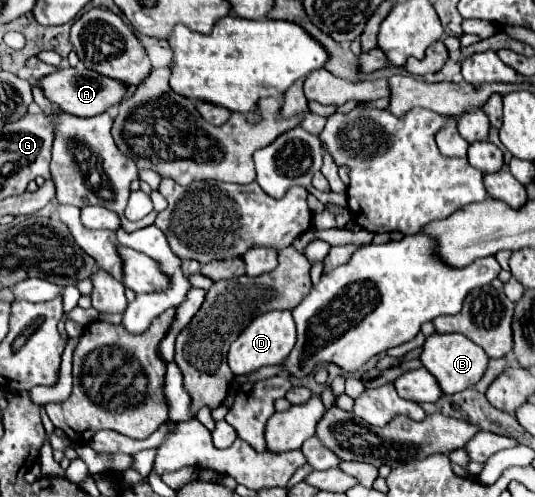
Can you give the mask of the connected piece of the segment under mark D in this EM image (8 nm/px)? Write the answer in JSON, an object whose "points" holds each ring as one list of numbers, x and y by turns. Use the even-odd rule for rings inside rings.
{"points":[[268,311,260,317,256,317,240,333,240,337,230,345,228,365,234,375,248,375,248,373,258,371,260,367,282,363,290,355,294,345,296,345,296,323,294,323,290,311]]}

